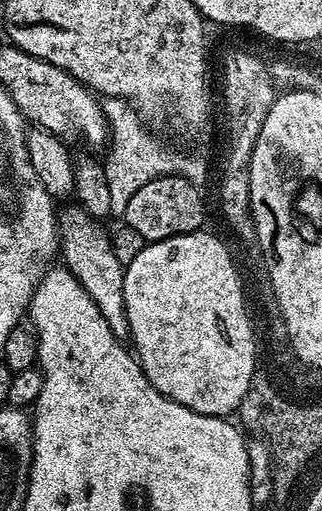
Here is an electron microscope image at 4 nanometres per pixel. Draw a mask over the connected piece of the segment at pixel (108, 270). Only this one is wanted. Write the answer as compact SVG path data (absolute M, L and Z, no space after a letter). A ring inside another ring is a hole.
M72 204L58 211L57 221L59 223L59 250L62 265L68 272L89 292L93 304L97 304L101 316L105 316L105 324L113 331L113 336L120 340L130 339L131 325L127 319L125 308L125 280L123 279L124 267L117 260L114 252L112 235L106 230L100 219L94 218L86 213L82 206Z

